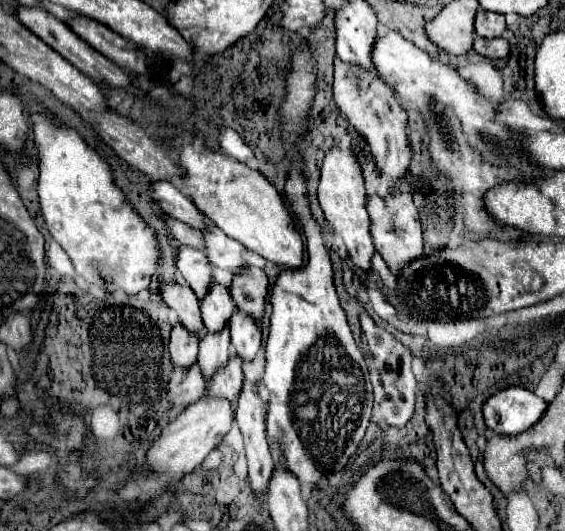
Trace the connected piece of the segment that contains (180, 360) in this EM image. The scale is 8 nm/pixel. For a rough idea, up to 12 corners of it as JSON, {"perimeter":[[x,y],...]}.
{"perimeter":[[177,325],[171,331],[171,365],[197,361],[199,337]]}

